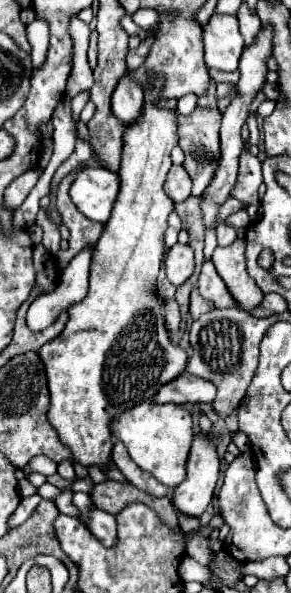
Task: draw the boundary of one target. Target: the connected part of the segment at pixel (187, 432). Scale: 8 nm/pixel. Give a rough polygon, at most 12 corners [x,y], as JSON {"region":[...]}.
{"region":[[143,401],[111,419],[111,435],[167,487],[185,481],[193,419]]}

